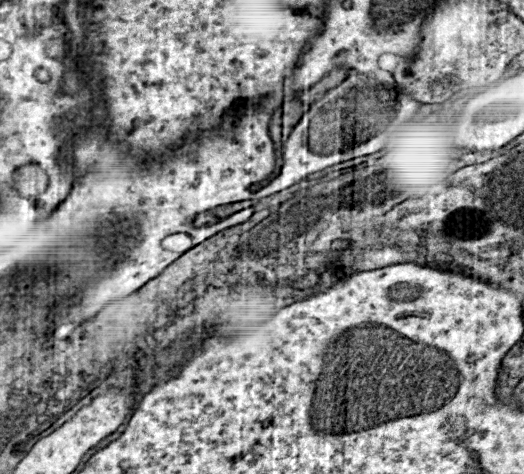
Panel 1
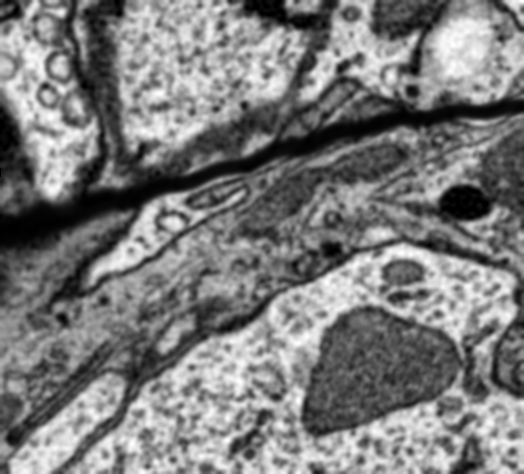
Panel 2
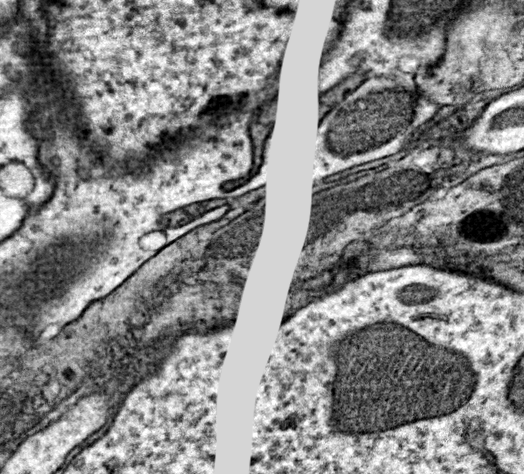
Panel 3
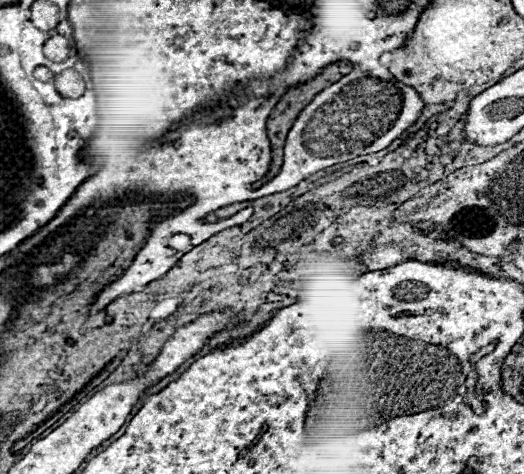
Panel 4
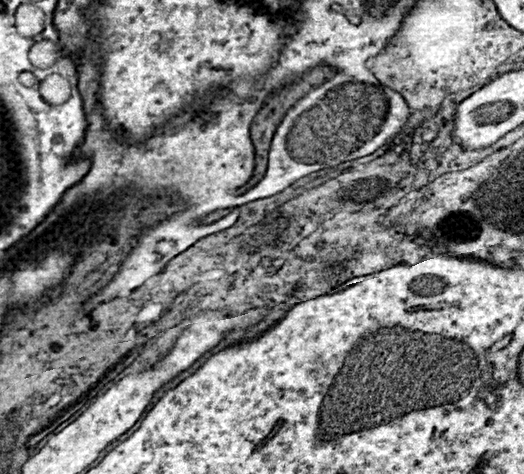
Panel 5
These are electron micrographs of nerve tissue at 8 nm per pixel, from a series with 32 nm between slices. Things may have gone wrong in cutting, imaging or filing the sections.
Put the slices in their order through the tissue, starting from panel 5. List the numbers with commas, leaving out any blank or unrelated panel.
5, 4, 2, 1, 3

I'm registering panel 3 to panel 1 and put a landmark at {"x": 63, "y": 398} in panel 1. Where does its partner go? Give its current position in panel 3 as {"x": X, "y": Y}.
{"x": 49, "y": 397}

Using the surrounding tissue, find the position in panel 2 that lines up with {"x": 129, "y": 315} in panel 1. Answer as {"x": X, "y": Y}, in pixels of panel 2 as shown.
{"x": 124, "y": 296}

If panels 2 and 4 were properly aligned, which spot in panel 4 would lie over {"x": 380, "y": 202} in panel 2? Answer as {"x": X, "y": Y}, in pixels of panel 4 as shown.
{"x": 386, "y": 226}

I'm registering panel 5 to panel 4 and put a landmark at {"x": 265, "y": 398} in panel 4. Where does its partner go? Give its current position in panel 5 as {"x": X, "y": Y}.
{"x": 280, "y": 392}

